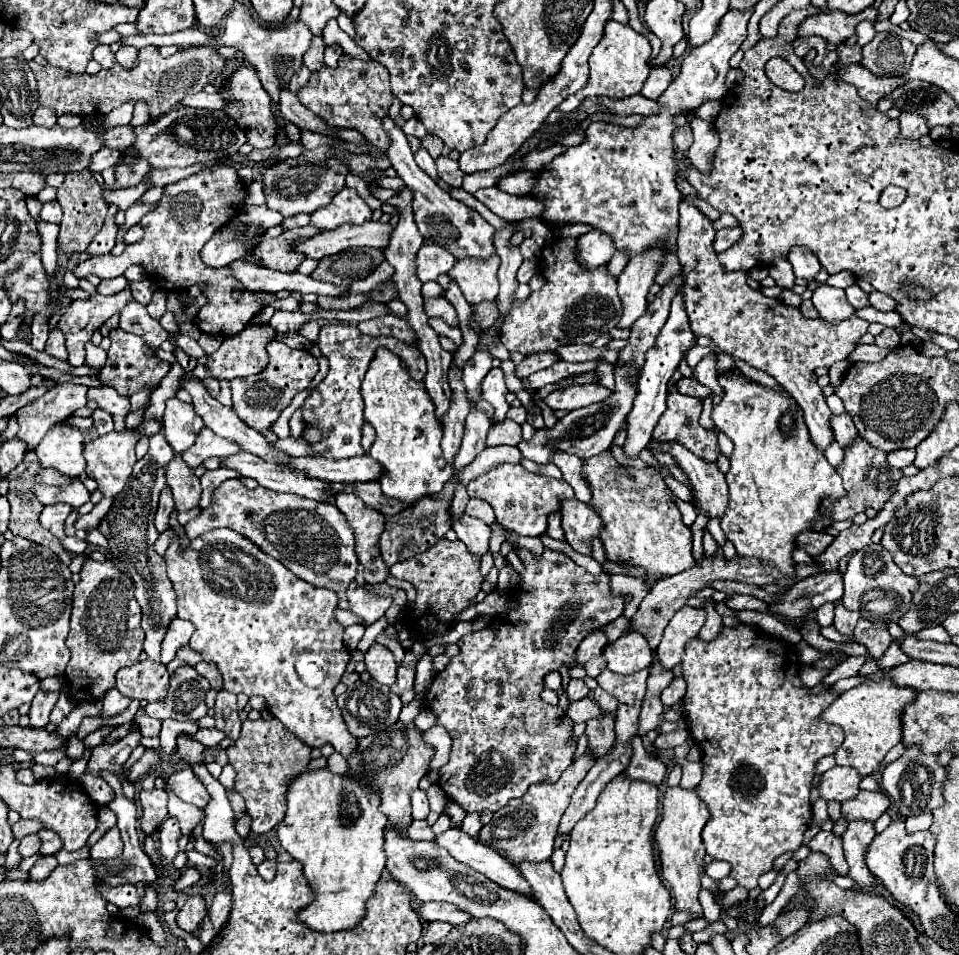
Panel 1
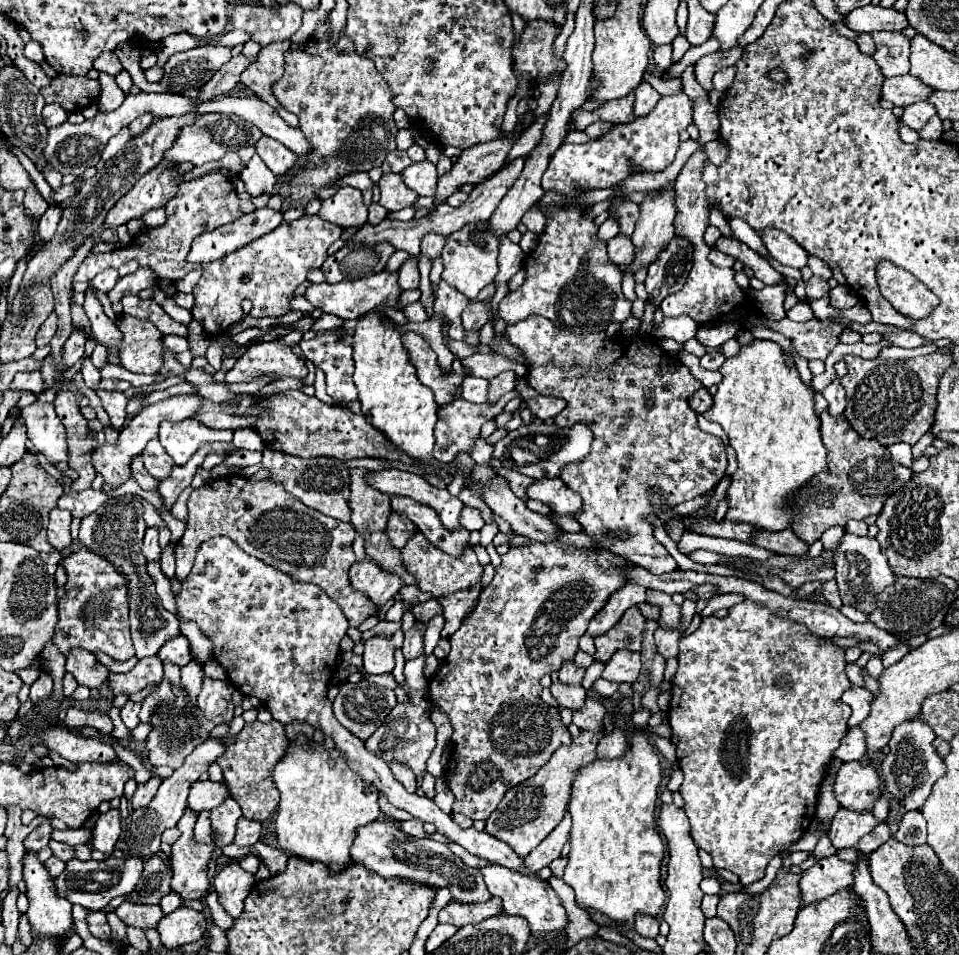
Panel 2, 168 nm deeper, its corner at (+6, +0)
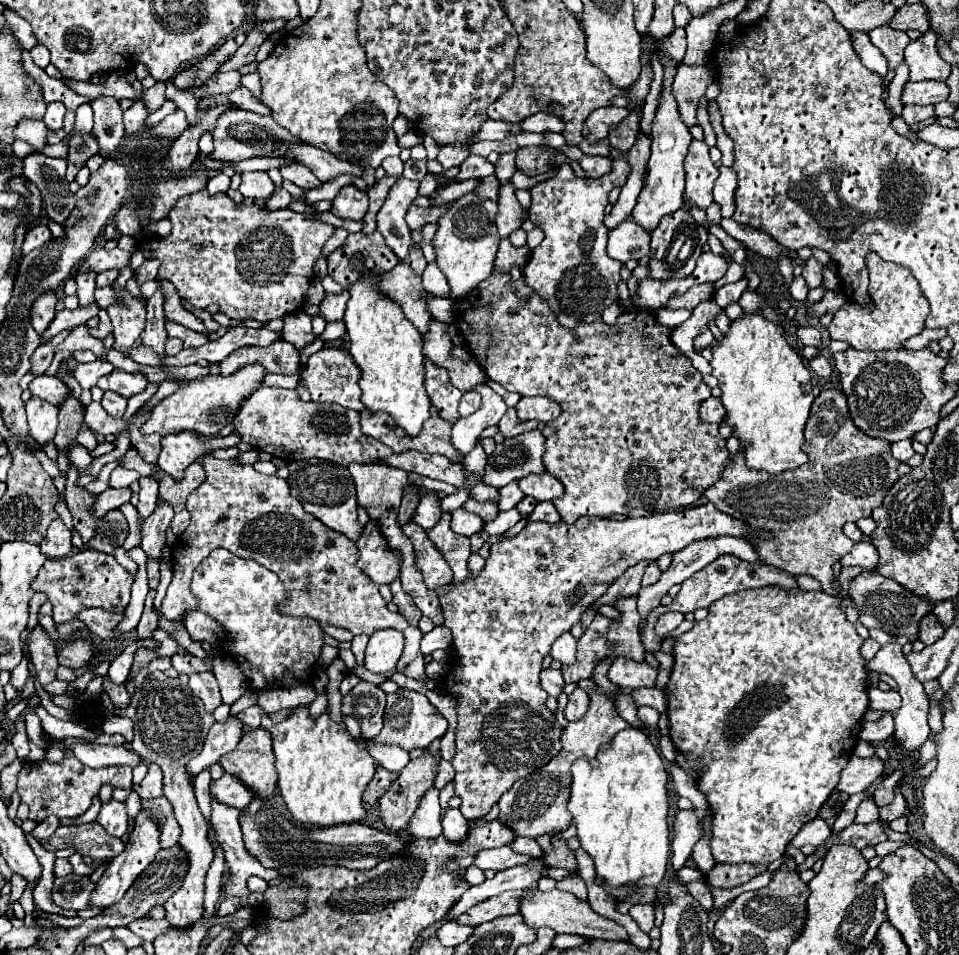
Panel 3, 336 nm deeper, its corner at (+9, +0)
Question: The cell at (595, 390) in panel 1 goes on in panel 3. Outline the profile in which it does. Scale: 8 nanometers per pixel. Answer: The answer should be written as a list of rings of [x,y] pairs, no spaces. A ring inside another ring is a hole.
[[[533,396],[533,398],[521,398],[517,408],[517,418],[519,422],[527,420],[537,420],[537,422],[551,422],[561,414],[561,406],[547,398],[547,396]]]

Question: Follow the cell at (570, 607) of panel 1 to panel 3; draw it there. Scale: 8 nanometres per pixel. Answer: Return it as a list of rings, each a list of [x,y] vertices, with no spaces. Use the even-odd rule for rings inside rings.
[[[709,502],[627,520],[581,516],[573,524],[563,520],[557,524],[529,522],[517,536],[491,546],[491,554],[479,576],[469,576],[457,586],[451,582],[445,584],[445,588],[435,590],[445,612],[445,626],[453,632],[453,648],[459,654],[453,656],[443,686],[447,694],[457,698],[459,726],[455,730],[457,754],[453,758],[453,768],[457,772],[455,794],[461,798],[461,814],[467,820],[485,816],[515,780],[531,774],[533,768],[545,766],[561,750],[559,738],[563,728],[557,724],[555,714],[547,710],[547,692],[541,692],[541,686],[537,684],[543,656],[549,654],[553,640],[569,632],[609,584],[639,560],[657,560],[663,554],[679,552],[695,540],[723,534],[747,538],[751,530],[745,522],[719,512]]]

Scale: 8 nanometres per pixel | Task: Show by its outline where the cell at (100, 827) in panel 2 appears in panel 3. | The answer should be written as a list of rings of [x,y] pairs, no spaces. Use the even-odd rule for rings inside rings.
[[[115,798],[105,802],[101,806],[97,822],[107,830],[107,834],[121,838],[127,832],[127,826],[129,826],[129,816],[127,816],[127,810],[125,810],[125,802],[117,802]]]

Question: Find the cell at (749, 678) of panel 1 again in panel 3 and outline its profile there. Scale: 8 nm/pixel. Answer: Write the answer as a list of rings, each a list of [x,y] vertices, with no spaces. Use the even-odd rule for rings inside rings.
[[[757,588],[757,590],[745,590],[745,592],[723,596],[721,600],[709,606],[709,614],[705,620],[695,622],[689,632],[681,634],[675,640],[675,646],[673,646],[675,666],[671,672],[669,686],[665,690],[669,700],[669,708],[667,708],[667,716],[671,724],[669,736],[679,752],[693,752],[703,758],[705,768],[695,784],[705,794],[709,808],[713,812],[711,852],[717,862],[727,862],[727,864],[775,862],[777,858],[785,854],[787,844],[793,840],[799,828],[811,822],[813,818],[817,818],[821,806],[837,788],[841,770],[849,762],[851,750],[855,748],[859,740],[863,714],[869,708],[869,698],[867,698],[869,670],[867,670],[867,660],[861,656],[861,644],[863,644],[863,638],[855,632],[855,626],[845,618],[839,598],[827,596],[825,592],[791,594],[779,588]]]

